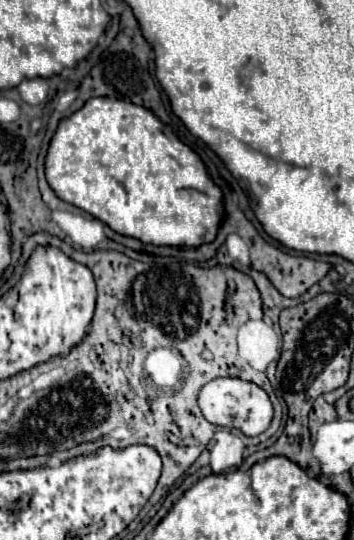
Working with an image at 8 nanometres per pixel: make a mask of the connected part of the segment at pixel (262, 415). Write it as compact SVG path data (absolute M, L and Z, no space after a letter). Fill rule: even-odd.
M218 377L218 379L212 379L210 383L206 383L200 391L198 405L210 423L240 429L248 437L256 437L256 435L264 433L272 421L272 403L270 403L270 397L266 395L266 391L254 383L238 379L238 377Z

